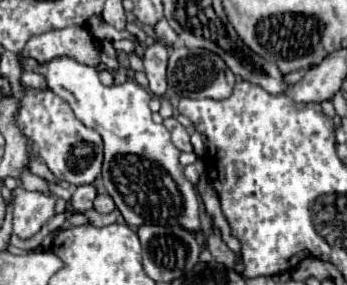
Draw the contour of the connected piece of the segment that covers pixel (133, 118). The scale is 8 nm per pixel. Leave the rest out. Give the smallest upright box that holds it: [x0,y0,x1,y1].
[17,53,201,233]

